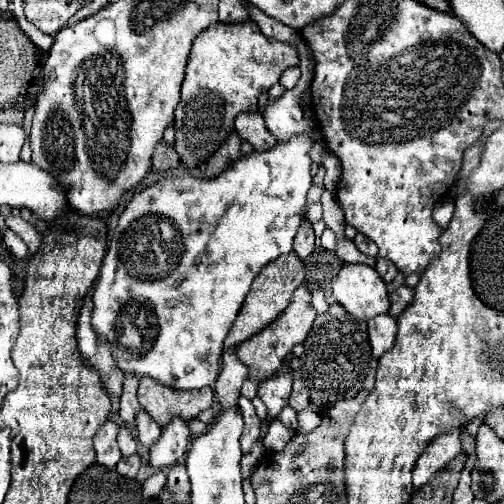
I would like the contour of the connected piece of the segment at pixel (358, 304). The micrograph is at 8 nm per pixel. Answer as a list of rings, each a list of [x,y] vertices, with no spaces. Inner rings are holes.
[[[362,262],[342,266],[332,284],[332,296],[348,314],[360,320],[386,314],[390,308],[384,280],[372,266]]]

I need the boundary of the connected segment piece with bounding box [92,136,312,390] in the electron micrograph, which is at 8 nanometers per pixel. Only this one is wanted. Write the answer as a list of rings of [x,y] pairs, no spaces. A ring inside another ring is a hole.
[[[296,136],[290,142],[280,142],[276,144],[272,150],[268,152],[252,152],[250,156],[240,158],[236,164],[230,164],[218,178],[212,180],[198,180],[194,176],[174,176],[168,174],[164,176],[158,184],[136,192],[134,198],[130,200],[130,204],[126,206],[126,210],[120,214],[120,222],[114,230],[110,248],[102,260],[100,266],[100,274],[96,278],[94,284],[94,312],[92,312],[92,328],[98,334],[104,334],[108,344],[110,344],[110,352],[112,358],[116,362],[116,366],[124,372],[124,374],[136,374],[136,376],[150,376],[154,380],[158,380],[164,386],[172,386],[172,388],[180,388],[180,390],[192,390],[192,388],[204,388],[204,386],[212,386],[220,374],[220,360],[222,360],[222,352],[224,352],[224,338],[232,326],[232,322],[236,320],[248,292],[250,286],[254,282],[254,278],[258,276],[258,272],[272,260],[276,260],[278,256],[292,252],[292,240],[302,224],[302,210],[306,204],[306,192],[310,188],[312,176],[310,176],[310,148],[312,148],[312,140],[308,136]]]

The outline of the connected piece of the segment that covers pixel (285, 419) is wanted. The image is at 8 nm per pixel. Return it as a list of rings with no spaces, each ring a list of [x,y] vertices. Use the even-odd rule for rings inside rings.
[[[286,406],[286,408],[280,412],[278,420],[280,420],[280,422],[286,426],[286,428],[290,428],[290,430],[296,430],[296,426],[298,426],[296,412],[294,412],[294,408],[292,408],[292,406]]]

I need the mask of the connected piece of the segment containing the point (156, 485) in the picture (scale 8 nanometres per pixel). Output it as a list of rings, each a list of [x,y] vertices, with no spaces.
[[[160,470],[160,472],[156,472],[154,476],[150,476],[150,478],[142,484],[142,496],[144,496],[144,498],[156,496],[156,494],[162,490],[164,484],[166,484],[166,472]]]

